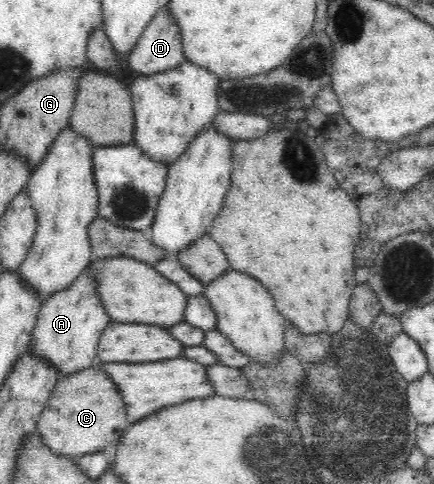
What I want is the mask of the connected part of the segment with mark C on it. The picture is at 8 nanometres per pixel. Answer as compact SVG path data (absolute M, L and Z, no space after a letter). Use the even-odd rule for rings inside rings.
M97 362L56 382L42 410L38 431L43 442L56 456L75 458L102 452L107 444L115 445L127 426L121 393Z

